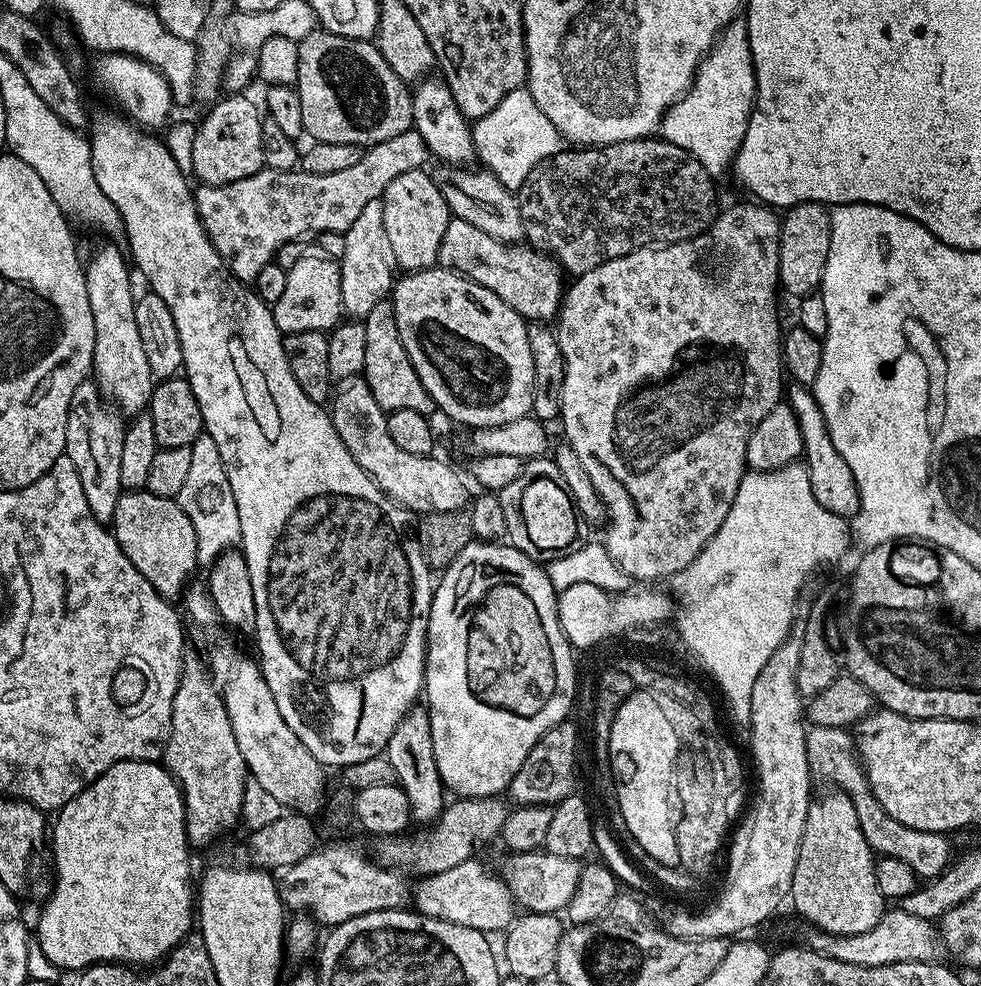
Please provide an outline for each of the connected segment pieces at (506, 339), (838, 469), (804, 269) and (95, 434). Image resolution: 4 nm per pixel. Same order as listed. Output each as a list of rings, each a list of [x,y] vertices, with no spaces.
[[[433,266],[420,271],[409,271],[401,276],[401,280],[399,277],[395,281],[390,293],[394,318],[398,322],[398,334],[402,338],[402,346],[406,346],[406,354],[410,358],[422,386],[426,386],[433,405],[437,409],[441,408],[450,419],[465,424],[464,428],[468,430],[505,426],[508,422],[529,415],[532,410],[532,395],[534,394],[534,358],[530,358],[530,338],[525,318],[507,305],[502,298],[498,298],[497,294],[491,292],[490,289],[476,284],[449,267]]]
[[[793,383],[791,387],[792,389],[789,392],[787,389],[786,392],[786,403],[792,407],[792,413],[798,418],[798,426],[802,430],[804,443],[802,464],[808,469],[814,497],[819,505],[824,506],[831,514],[851,518],[860,509],[860,495],[854,482],[854,474],[850,474],[850,466],[846,466],[842,454],[834,450],[834,442],[830,439],[830,432],[826,430],[822,410],[815,395],[805,385]]]
[[[807,200],[783,213],[778,242],[779,287],[783,291],[785,288],[795,298],[803,298],[819,289],[826,270],[826,258],[830,254],[831,237],[832,213],[825,205]]]
[[[91,379],[84,380],[78,390],[74,390],[66,418],[64,455],[74,462],[74,470],[78,470],[90,514],[94,514],[96,521],[105,526],[112,523],[114,506],[118,506],[122,491],[122,438],[125,427],[121,413],[101,396],[99,386]]]

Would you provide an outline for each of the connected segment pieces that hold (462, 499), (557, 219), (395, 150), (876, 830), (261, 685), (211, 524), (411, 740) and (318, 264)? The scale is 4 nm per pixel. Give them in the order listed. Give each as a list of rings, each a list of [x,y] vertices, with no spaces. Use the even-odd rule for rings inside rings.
[[[363,378],[345,383],[341,388],[344,389],[341,392],[339,389],[330,400],[334,430],[338,430],[338,438],[346,450],[350,450],[354,462],[362,466],[366,475],[391,500],[413,514],[458,512],[469,503],[470,495],[463,478],[446,461],[436,460],[435,455],[406,454],[406,450],[394,443],[394,438],[388,433],[386,414],[378,402],[374,402],[374,394],[370,394],[370,386]]]
[[[645,138],[599,146],[576,146],[571,150],[573,152],[562,150],[558,154],[546,158],[541,164],[535,164],[530,170],[526,182],[522,182],[522,186],[515,193],[515,198],[521,210],[521,225],[524,228],[523,239],[537,252],[552,257],[565,273],[572,272],[573,277],[581,276],[586,270],[594,270],[594,266],[602,266],[602,262],[610,262],[619,256],[636,252],[639,248],[676,244],[679,240],[689,240],[705,232],[716,220],[718,215],[718,207],[716,208],[717,181],[705,170],[702,162],[698,162],[698,158],[694,158],[689,152],[682,150],[682,146],[674,146],[669,140],[663,138]]]
[[[409,130],[390,138],[386,142],[378,142],[364,148],[362,159],[354,166],[341,170],[338,174],[310,174],[303,170],[284,171],[267,166],[260,171],[240,178],[226,185],[208,185],[201,183],[195,189],[198,218],[218,254],[223,258],[228,271],[241,284],[251,285],[258,278],[262,266],[273,263],[277,259],[276,251],[300,240],[303,236],[322,232],[342,232],[354,226],[354,218],[369,204],[381,199],[384,191],[394,178],[407,171],[418,171],[430,160],[430,153],[422,134]]]
[[[830,726],[809,727],[806,732],[806,758],[812,775],[817,781],[825,780],[828,786],[835,786],[852,799],[858,826],[862,826],[862,834],[873,853],[906,862],[906,866],[914,869],[917,877],[920,878],[935,878],[949,867],[950,859],[948,860],[947,850],[936,848],[937,833],[919,832],[902,826],[902,822],[890,818],[890,814],[882,810],[878,798],[874,798],[870,790],[864,766],[859,756],[856,755],[853,733],[849,729],[831,728]]]
[[[189,587],[183,593],[183,600],[182,612],[187,623],[196,627],[197,638],[208,647],[212,683],[220,689],[220,696],[224,699],[226,714],[230,718],[238,750],[242,750],[248,775],[257,779],[259,785],[285,809],[295,810],[300,814],[313,814],[316,811],[319,813],[326,796],[325,769],[316,761],[314,754],[310,754],[310,750],[302,746],[298,734],[294,734],[294,730],[286,726],[286,718],[282,718],[274,702],[274,694],[270,694],[270,686],[260,672],[259,663],[255,659],[247,660],[242,653],[237,653],[230,645],[223,644],[221,618],[207,587]]]
[[[202,434],[190,446],[190,471],[182,490],[174,499],[182,506],[186,518],[194,522],[194,534],[198,538],[198,561],[201,565],[210,566],[222,553],[235,549],[239,545],[238,506],[234,502],[234,490],[230,490],[230,478],[226,478],[226,466],[222,466],[222,454],[218,454],[218,445],[214,443],[214,438]]]
[[[417,702],[412,709],[394,726],[394,734],[390,734],[390,742],[386,749],[390,766],[394,766],[396,783],[406,794],[413,821],[421,820],[424,826],[431,825],[440,819],[446,807],[446,789],[440,781],[438,762],[434,762],[434,738],[430,734],[430,718],[428,709],[423,703]]]
[[[323,254],[315,255],[300,256],[292,265],[287,265],[286,287],[278,302],[270,305],[272,317],[281,334],[304,330],[327,333],[341,323],[344,307],[339,263]]]

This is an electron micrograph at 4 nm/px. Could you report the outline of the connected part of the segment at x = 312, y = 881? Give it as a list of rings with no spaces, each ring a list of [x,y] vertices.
[[[352,844],[323,848],[311,852],[302,862],[283,869],[281,876],[284,877],[279,877],[278,887],[285,909],[307,914],[317,925],[335,926],[362,914],[403,909],[407,900],[409,903],[410,888],[404,885],[405,877],[399,871],[377,864],[365,853],[364,857]]]

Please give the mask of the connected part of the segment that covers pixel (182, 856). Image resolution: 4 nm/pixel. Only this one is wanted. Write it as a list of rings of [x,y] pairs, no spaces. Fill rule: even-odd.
[[[123,760],[114,762],[110,770],[102,773],[88,788],[82,789],[70,802],[66,802],[55,813],[56,825],[50,828],[50,848],[52,860],[56,863],[56,885],[52,897],[40,912],[40,921],[34,928],[34,940],[42,946],[42,954],[54,962],[61,970],[76,968],[83,970],[93,964],[122,964],[125,966],[152,966],[173,952],[194,928],[194,876],[192,880],[192,860],[188,857],[190,845],[184,821],[184,793],[180,785],[169,774],[163,763],[155,760]]]

